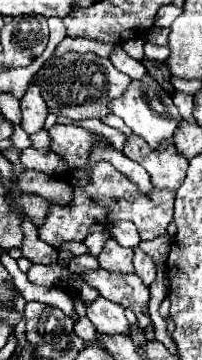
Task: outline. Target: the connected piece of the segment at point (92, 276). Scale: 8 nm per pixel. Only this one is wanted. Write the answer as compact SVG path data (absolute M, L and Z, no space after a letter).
M98 267L98 269L82 271L80 277L90 287L98 289L98 293L104 299L110 299L112 303L118 303L122 307L132 309L138 315L140 327L146 327L150 323L150 315L146 313L150 291L142 285L142 281L138 281L138 275L112 273L112 271Z

